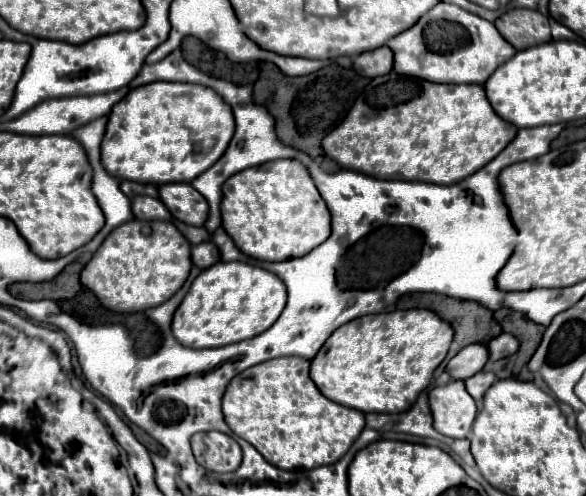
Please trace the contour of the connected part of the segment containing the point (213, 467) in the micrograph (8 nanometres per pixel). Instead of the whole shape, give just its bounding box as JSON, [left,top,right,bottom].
[191,432,241,472]

